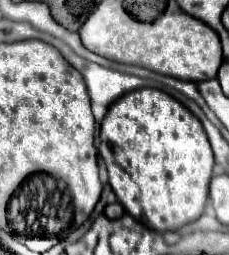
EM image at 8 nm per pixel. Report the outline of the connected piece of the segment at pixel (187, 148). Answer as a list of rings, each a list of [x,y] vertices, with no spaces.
[[[135,89],[119,97],[101,121],[101,145],[99,155],[109,169],[109,183],[125,207],[135,219],[145,219],[151,229],[173,231],[185,223],[195,221],[205,207],[209,195],[209,179],[213,169],[213,151],[207,133],[199,119],[177,99],[159,89]]]

